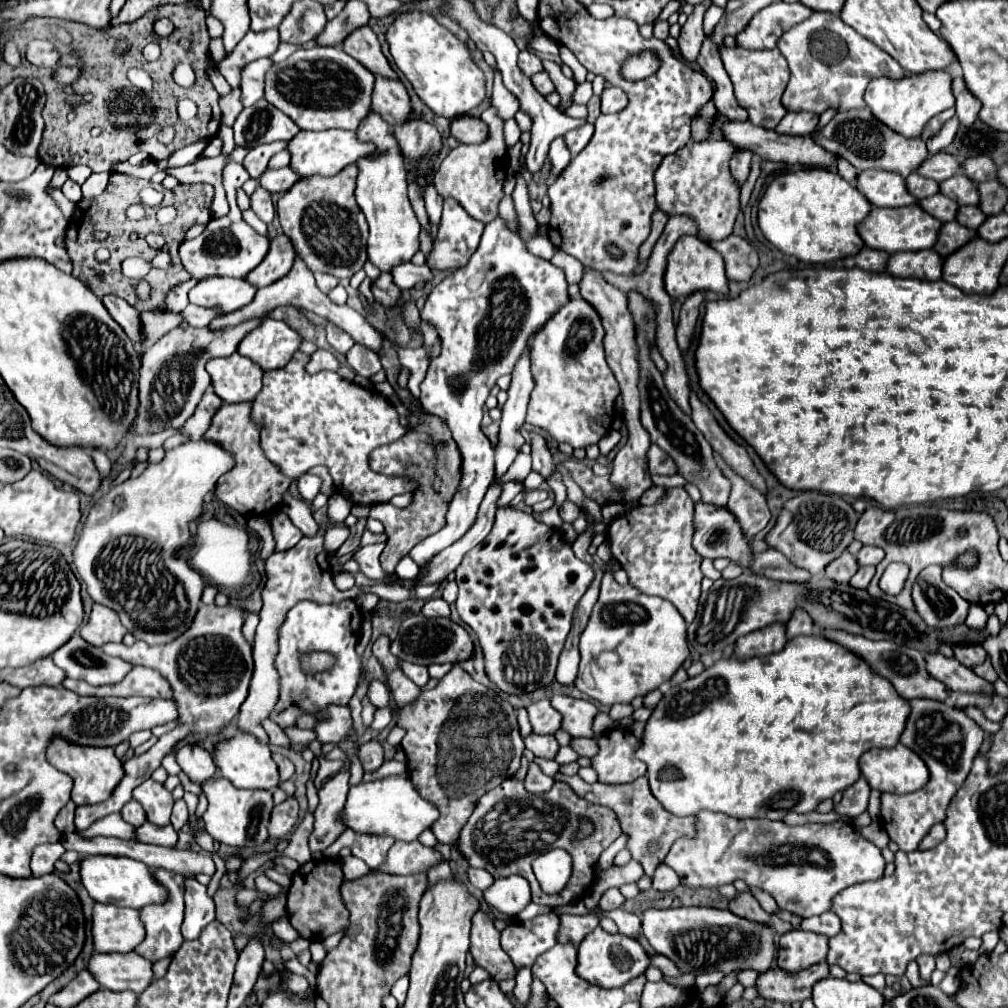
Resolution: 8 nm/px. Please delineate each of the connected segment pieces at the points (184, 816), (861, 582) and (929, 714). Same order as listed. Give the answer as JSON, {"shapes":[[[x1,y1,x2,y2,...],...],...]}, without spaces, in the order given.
{"shapes":[[[180,799,180,801,176,801,176,803,174,803,174,811,172,811,172,825,174,825,174,829,178,829,178,831,180,831,186,823,188,823,188,809,186,809,184,799]],[[868,565,868,567,860,567,860,569,858,569,858,573,850,579,850,585,858,587,858,589,866,589,866,587,868,587,868,583,872,581,874,573,876,573,876,569,874,569,872,565]],[[912,699,910,705,912,713,900,737,900,743,910,747,924,759,930,771,930,781,926,783,926,787,914,793,882,793,882,825,890,839,898,843,902,851,916,851,922,837,926,837,926,833,936,823,942,823,946,819,950,799,964,785,972,761,984,739,984,731,964,711,958,711,954,707,948,707,946,703,932,699]]]}

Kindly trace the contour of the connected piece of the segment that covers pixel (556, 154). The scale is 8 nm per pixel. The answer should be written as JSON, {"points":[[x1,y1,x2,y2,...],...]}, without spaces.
{"points":[[558,137,558,139,550,145,548,159,550,159,550,163,552,163,552,169,550,169,550,177,552,177,552,179,556,179,558,173,562,173,562,169,566,169,566,165,570,165,570,151,566,149,562,137]]}

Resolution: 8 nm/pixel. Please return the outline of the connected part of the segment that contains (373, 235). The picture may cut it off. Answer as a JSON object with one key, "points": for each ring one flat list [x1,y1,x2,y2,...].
{"points":[[370,113,360,127,356,129,358,137,362,141,376,143,376,151,372,157,358,161,358,183,356,183,356,203,366,215,370,237,368,237,368,261,378,267,384,273,390,273,394,265,402,265,406,261,412,261,412,257,420,249,420,223,412,211,408,193,406,193,406,169,404,169,404,157,400,153,400,147,390,133,390,127,386,121,380,119,380,115]]}

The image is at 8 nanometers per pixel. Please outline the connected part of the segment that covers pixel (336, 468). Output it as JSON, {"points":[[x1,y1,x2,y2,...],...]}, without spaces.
{"points":[[296,353,292,361,274,371,264,373,264,387,256,397,256,403,252,401,252,413,250,419,260,425,260,445,268,461,272,461,286,477,288,475,304,475,314,465,326,465,330,469,330,475,334,479,334,489,346,497,352,505,380,505,390,503,394,495,414,491,418,489,418,483,410,477,388,477,382,473,376,473,368,465,368,455,382,445,390,445,404,437,404,433,410,433,408,427,400,425,398,413,392,407,390,399,382,397,372,387,360,387,354,381,342,379,334,371,320,371,310,375,306,371,306,363,310,361,308,355]]}

